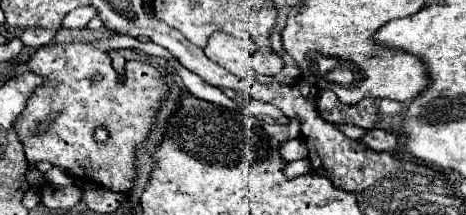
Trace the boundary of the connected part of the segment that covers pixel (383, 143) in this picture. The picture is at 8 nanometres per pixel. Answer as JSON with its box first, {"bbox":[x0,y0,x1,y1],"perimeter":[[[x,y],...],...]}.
{"bbox":[359,129,397,151],"perimeter":[[[371,129],[371,131],[367,131],[365,137],[359,139],[359,143],[367,145],[369,149],[375,149],[375,151],[389,151],[395,147],[395,141],[397,141],[397,137],[393,133],[387,133],[381,129]]]}

